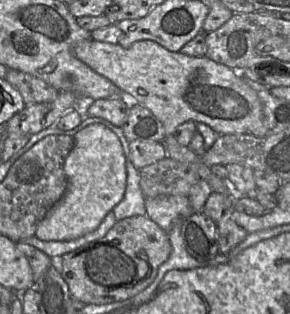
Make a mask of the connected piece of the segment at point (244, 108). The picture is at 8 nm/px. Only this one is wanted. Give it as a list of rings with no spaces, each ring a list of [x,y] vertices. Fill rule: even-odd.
[[[90,39],[74,45],[72,53],[95,72],[133,96],[139,104],[149,109],[162,122],[165,129],[163,143],[169,158],[196,165],[196,171],[200,178],[205,180],[213,191],[224,196],[231,196],[223,183],[223,179],[214,175],[210,168],[203,164],[200,156],[192,152],[188,146],[180,145],[173,136],[175,129],[187,121],[203,122],[220,135],[249,133],[251,126],[258,122],[262,116],[262,104],[256,91],[237,77],[231,68],[206,56],[193,57],[181,52],[167,50],[152,40],[140,40],[134,42],[130,47],[124,48],[119,43],[111,44]]]

